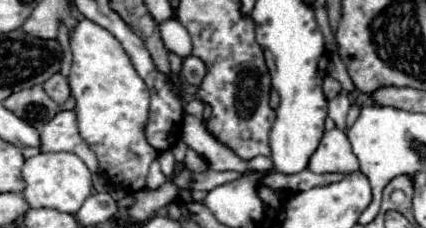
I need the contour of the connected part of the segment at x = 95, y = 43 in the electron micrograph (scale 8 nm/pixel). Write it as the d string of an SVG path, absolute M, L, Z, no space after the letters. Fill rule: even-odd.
M89 19L77 23L71 35L71 53L73 53L73 67L69 75L69 87L77 101L75 113L79 123L79 133L87 141L93 153L97 153L101 169L107 173L111 185L125 189L127 193L135 193L145 187L149 165L157 159L157 151L145 139L145 125L149 117L149 89L143 79L137 75L135 67L127 59L121 43L103 27L95 25Z

